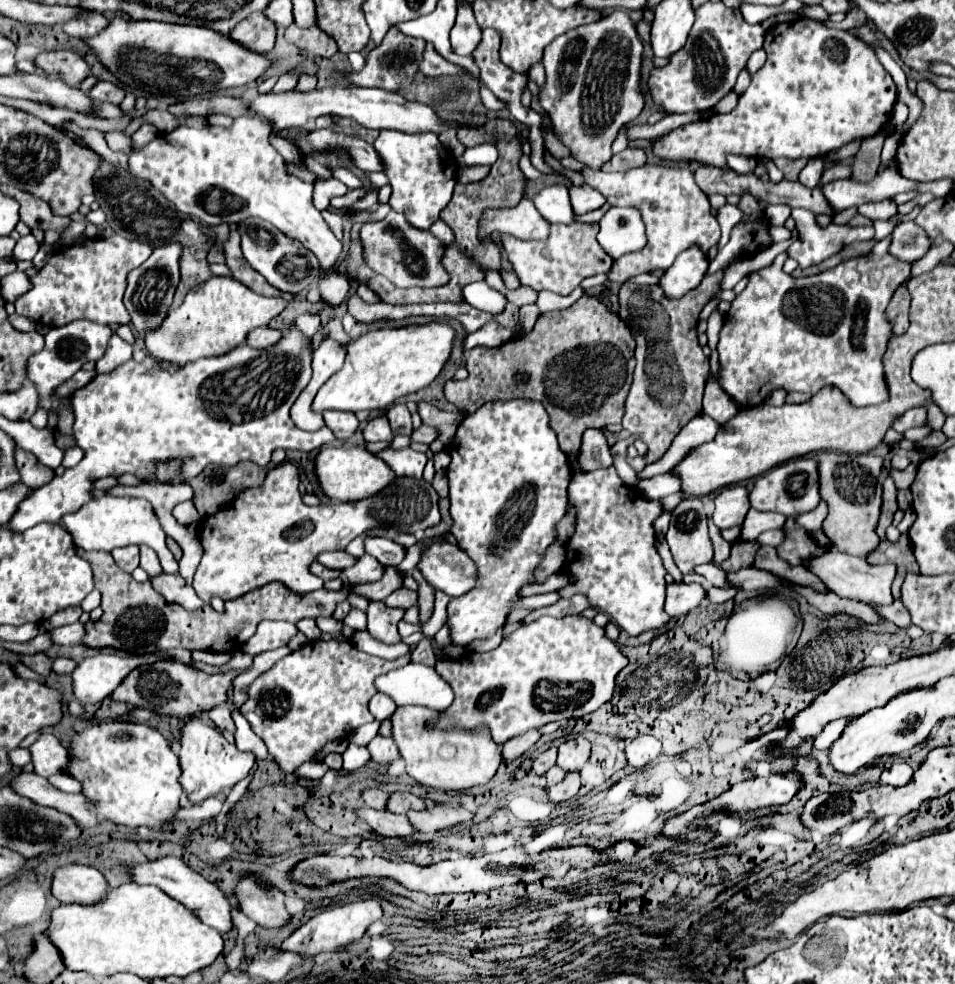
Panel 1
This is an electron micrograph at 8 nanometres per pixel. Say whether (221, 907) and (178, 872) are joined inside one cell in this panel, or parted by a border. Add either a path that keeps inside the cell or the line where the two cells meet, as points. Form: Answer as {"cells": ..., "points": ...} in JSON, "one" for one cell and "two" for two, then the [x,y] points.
{"cells":"one","points":[[200,890]]}

